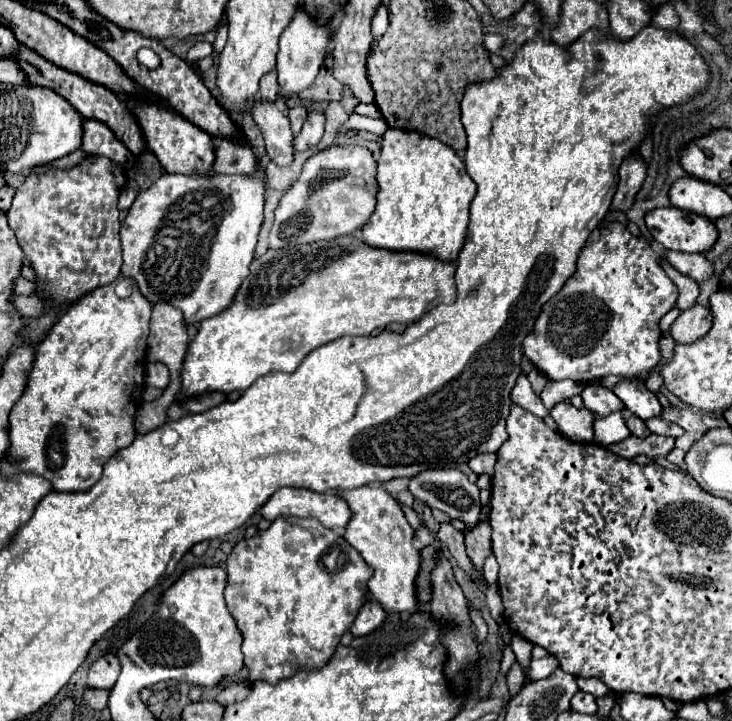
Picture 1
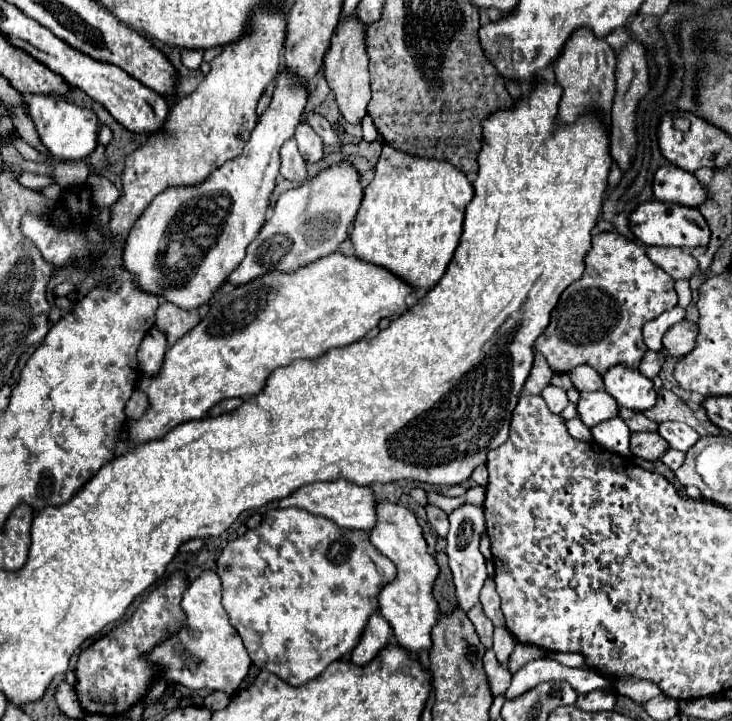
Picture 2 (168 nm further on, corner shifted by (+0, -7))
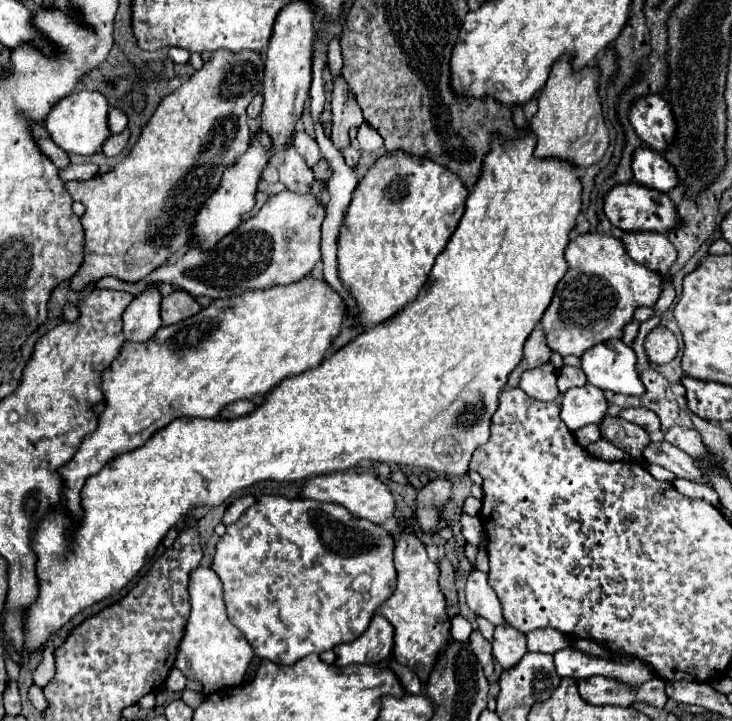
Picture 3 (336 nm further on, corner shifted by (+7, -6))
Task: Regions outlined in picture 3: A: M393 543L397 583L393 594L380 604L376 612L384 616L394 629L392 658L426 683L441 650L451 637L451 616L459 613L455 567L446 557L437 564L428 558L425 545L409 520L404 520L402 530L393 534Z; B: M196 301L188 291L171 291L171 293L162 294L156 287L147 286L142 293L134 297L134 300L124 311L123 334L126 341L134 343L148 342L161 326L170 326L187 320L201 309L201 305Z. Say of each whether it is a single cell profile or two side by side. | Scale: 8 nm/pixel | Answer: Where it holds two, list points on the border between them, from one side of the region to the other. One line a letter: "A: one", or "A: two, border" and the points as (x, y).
A: two, border (437, 564), (439, 570), (438, 586), (445, 600), (445, 612), (450, 617)
B: two, border (163, 294), (159, 303), (159, 316), (162, 325)

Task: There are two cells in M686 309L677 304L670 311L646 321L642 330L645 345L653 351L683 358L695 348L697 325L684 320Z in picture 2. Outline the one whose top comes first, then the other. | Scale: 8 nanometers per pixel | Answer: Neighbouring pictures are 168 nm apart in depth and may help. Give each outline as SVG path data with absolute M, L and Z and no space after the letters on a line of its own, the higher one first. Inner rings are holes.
M677 304L670 311L646 321L642 330L645 345L653 351L663 352L662 338L667 329L684 320L686 309Z
M687 320L675 323L663 335L663 351L673 357L683 358L695 348L697 331L697 325Z

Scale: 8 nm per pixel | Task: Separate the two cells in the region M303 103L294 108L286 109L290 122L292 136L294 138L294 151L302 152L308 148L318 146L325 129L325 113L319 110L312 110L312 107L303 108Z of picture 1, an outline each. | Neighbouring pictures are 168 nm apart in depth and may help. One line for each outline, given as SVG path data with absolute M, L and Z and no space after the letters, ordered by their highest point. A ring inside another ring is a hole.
M303 103L295 106L294 108L286 109L287 117L290 122L291 132L293 138L300 134L301 127L306 120L308 108L303 108Z
M312 107L308 108L308 114L301 127L300 134L293 141L294 151L302 152L318 146L317 144L319 144L324 133L325 118L325 113L321 108L319 110L312 110Z

